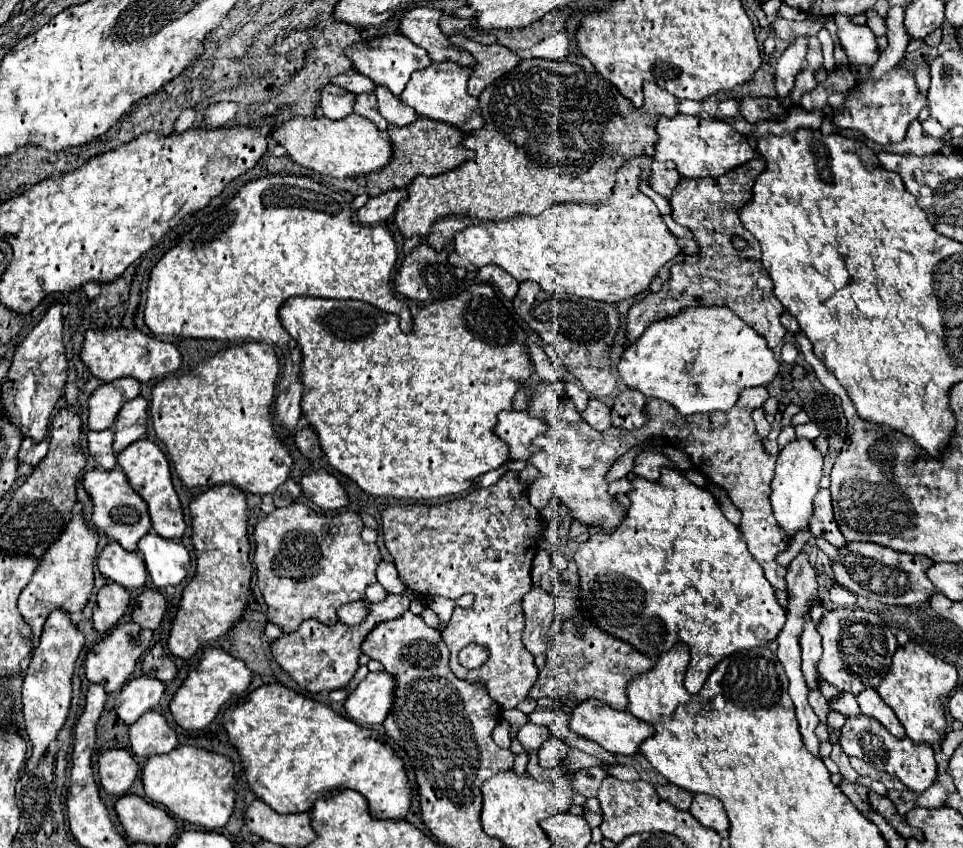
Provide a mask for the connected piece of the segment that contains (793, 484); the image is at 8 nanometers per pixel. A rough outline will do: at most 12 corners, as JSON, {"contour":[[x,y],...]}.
{"contour":[[779,452],[771,506],[787,544],[809,532],[823,456]]}

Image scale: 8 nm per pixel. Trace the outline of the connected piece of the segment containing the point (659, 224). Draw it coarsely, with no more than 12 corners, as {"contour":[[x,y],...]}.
{"contour":[[617,172],[609,200],[455,234],[453,264],[599,302],[649,290],[681,254]]}

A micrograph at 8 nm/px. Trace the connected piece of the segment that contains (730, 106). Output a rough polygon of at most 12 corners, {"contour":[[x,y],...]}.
{"contour":[[739,100],[719,104],[723,116],[733,118],[741,110]]}

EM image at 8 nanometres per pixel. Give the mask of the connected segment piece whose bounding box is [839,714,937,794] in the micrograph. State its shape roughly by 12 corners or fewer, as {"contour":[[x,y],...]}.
{"contour":[[847,718],[839,742],[915,794],[935,784],[933,748]]}

